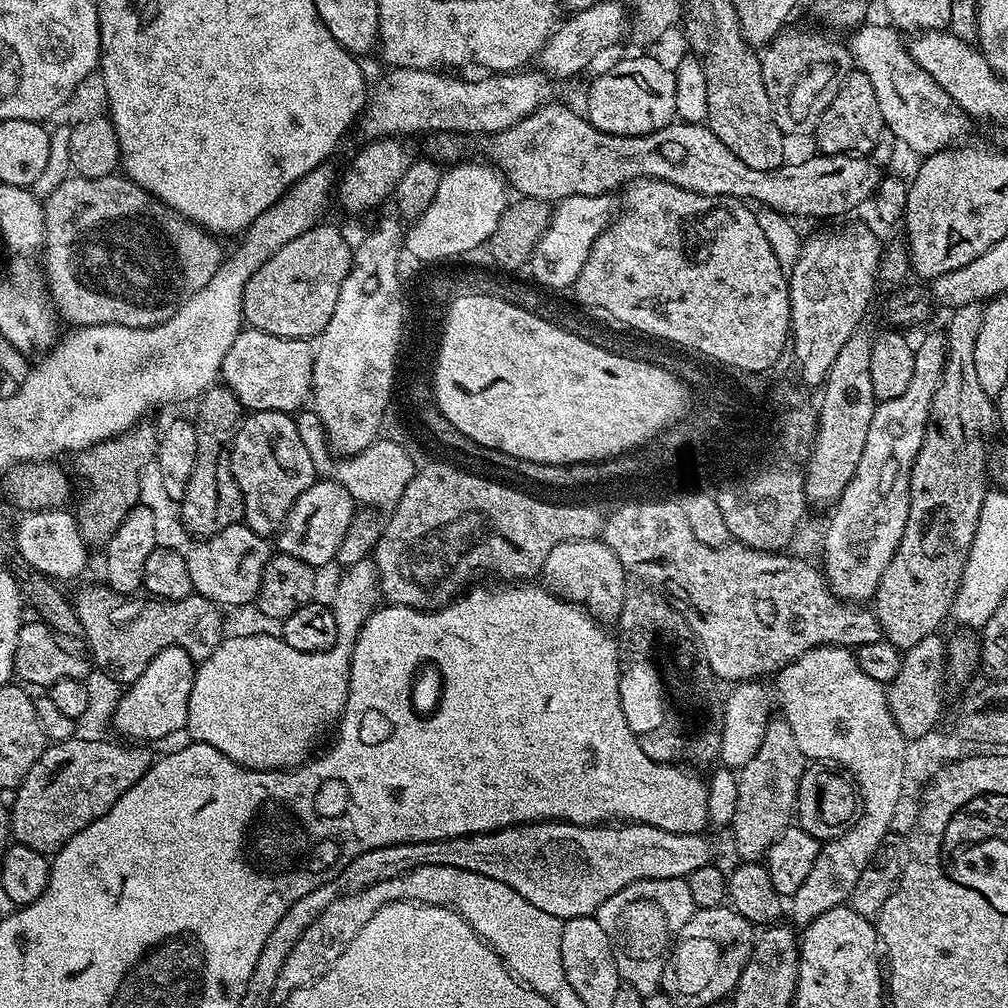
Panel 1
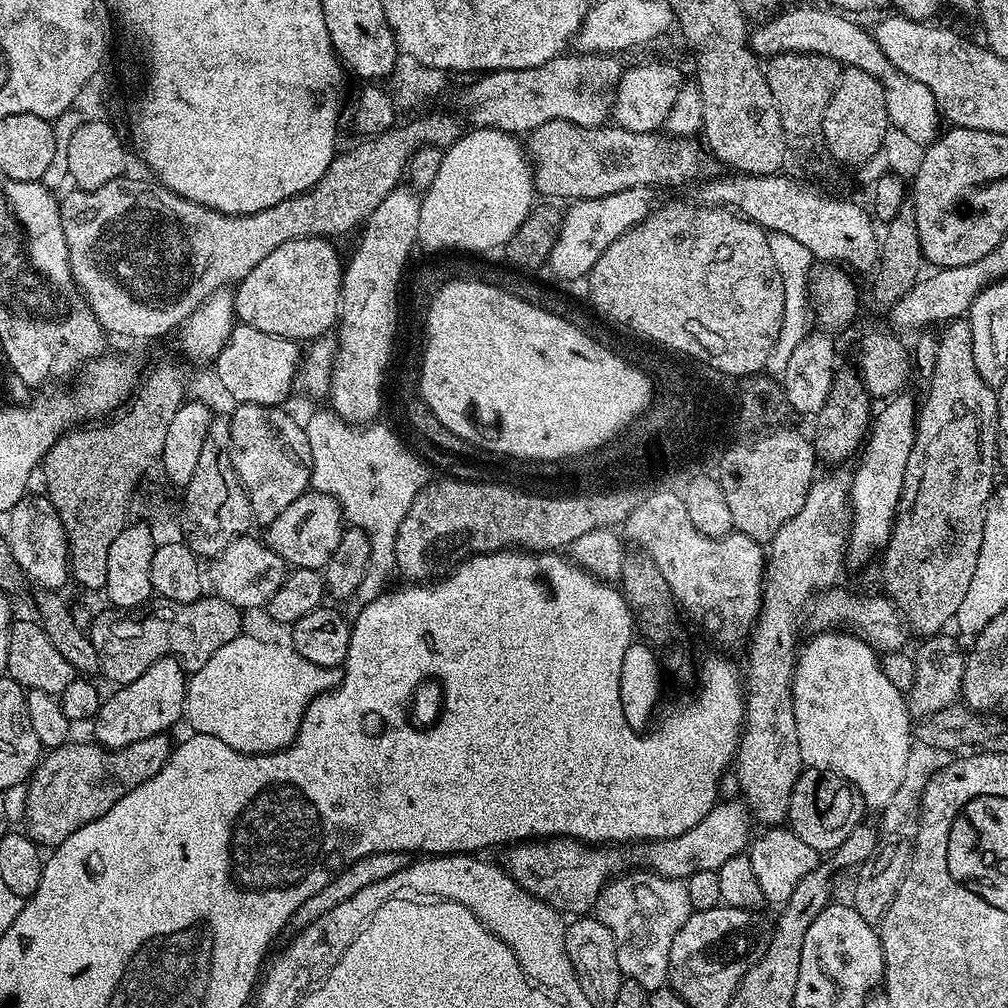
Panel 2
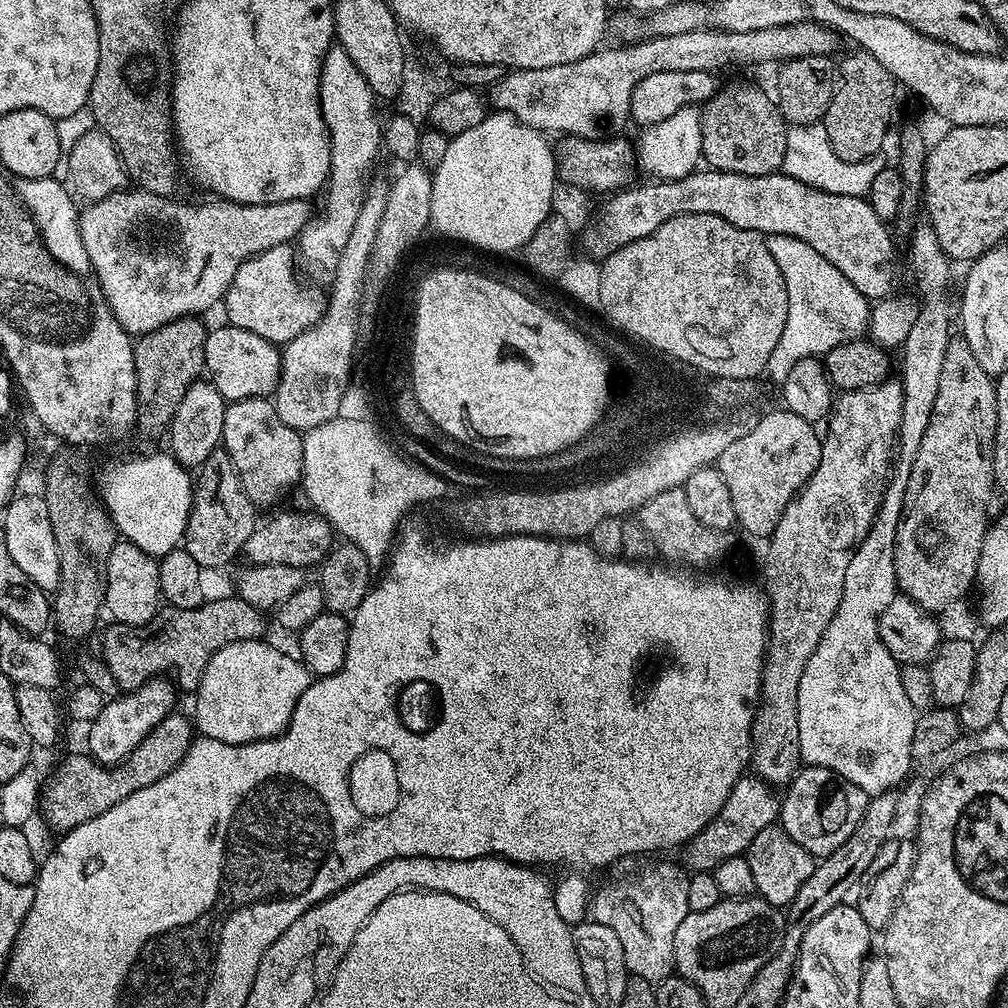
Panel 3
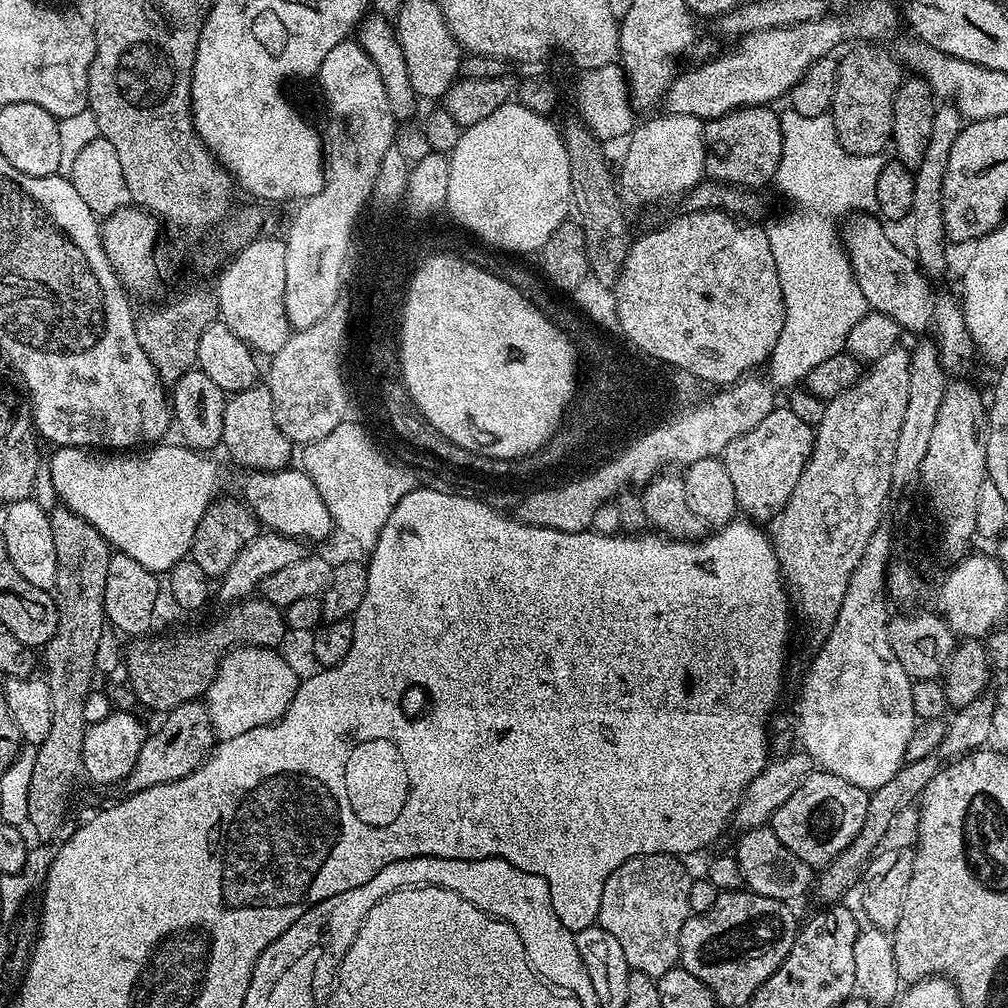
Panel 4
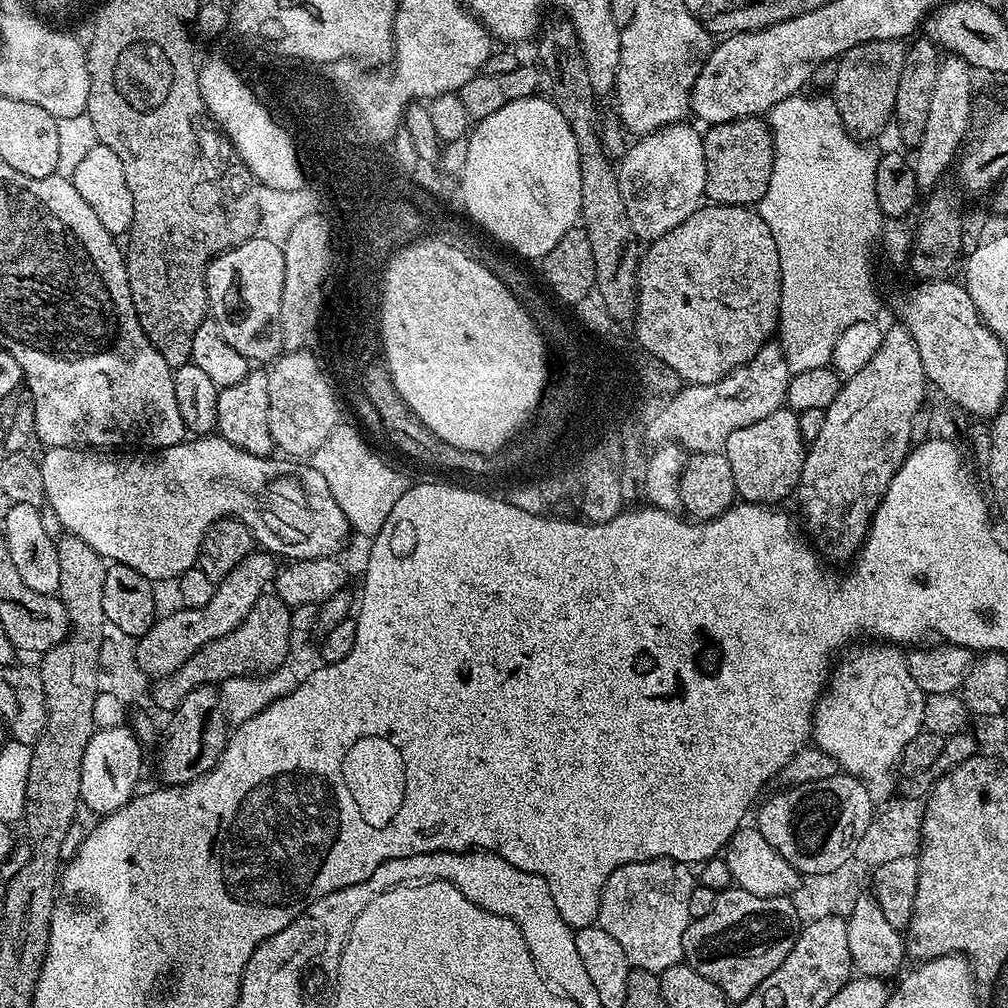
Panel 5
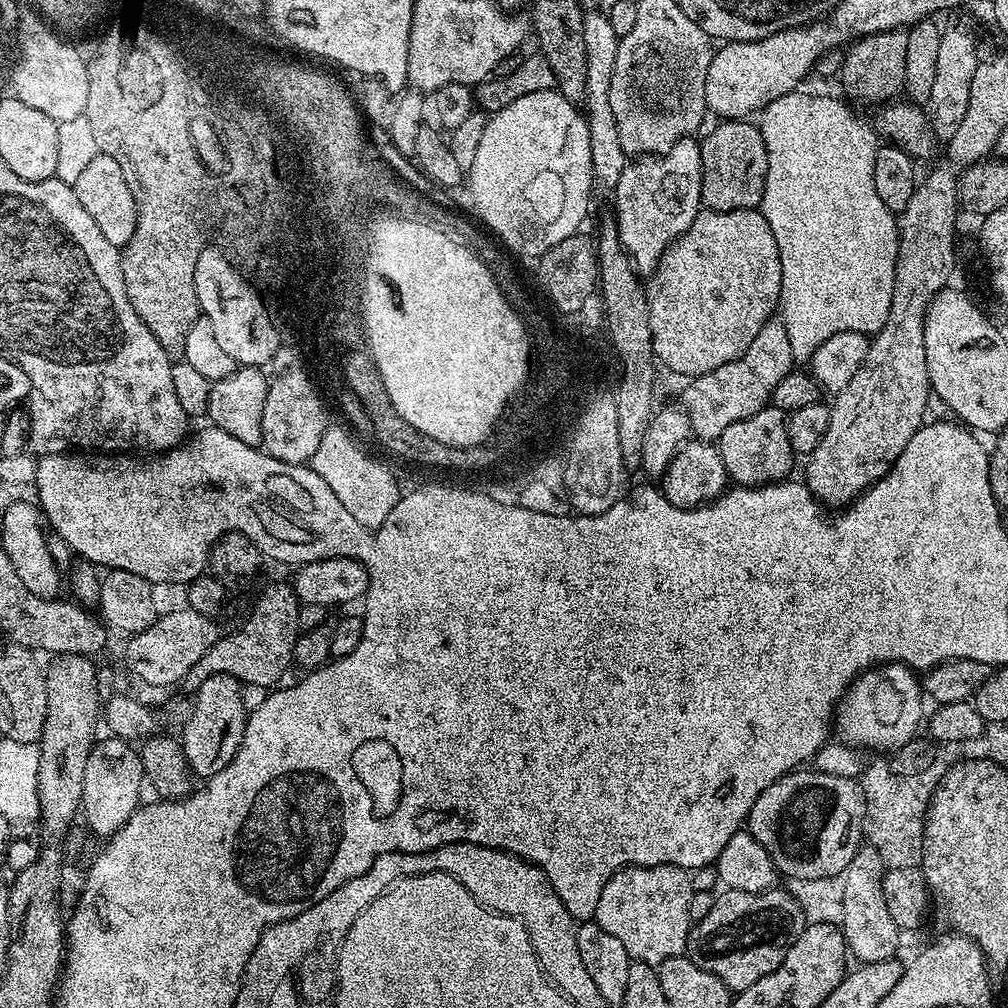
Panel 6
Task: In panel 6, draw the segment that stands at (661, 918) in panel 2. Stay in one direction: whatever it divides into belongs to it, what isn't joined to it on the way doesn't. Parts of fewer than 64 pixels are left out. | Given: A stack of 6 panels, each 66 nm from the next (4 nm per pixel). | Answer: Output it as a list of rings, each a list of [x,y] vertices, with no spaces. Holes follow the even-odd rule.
[[[663,864],[649,868],[622,868],[602,888],[594,923],[626,946],[633,961],[658,966],[666,958],[683,956],[694,927],[690,918],[691,875],[689,869]]]

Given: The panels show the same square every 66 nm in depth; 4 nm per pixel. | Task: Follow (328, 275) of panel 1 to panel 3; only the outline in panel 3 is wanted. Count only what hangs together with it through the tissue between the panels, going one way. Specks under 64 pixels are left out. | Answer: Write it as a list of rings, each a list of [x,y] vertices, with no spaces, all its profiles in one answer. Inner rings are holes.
[[[292,244],[274,246],[246,262],[242,262],[242,266],[238,266],[238,274],[234,274],[234,282],[230,282],[228,293],[222,301],[222,309],[224,308],[225,314],[228,315],[227,323],[231,327],[245,328],[266,338],[271,344],[285,346],[307,328],[314,327],[320,320],[320,316],[324,313],[325,297],[323,295],[320,297],[318,293],[310,292],[306,288],[300,288],[295,274],[292,273],[292,252],[294,256]]]

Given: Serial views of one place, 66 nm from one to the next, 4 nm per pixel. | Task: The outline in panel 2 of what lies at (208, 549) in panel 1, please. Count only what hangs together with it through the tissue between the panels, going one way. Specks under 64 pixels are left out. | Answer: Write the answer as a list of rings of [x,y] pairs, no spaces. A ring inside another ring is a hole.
[[[245,534],[231,540],[226,550],[211,561],[210,584],[214,587],[215,595],[228,600],[235,608],[262,608],[268,600],[278,594],[278,586],[288,577],[290,568],[284,559],[274,550],[268,548],[263,539],[255,540],[252,534]]]

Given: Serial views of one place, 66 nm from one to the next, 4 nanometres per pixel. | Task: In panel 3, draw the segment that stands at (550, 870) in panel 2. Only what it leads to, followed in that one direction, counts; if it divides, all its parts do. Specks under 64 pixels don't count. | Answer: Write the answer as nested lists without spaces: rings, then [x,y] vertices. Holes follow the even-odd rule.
[[[755,774],[741,776],[722,810],[718,810],[716,817],[693,840],[688,841],[687,867],[698,872],[712,872],[726,859],[744,856],[750,842],[754,842],[754,838],[762,834],[762,830],[771,828],[777,823],[781,797],[778,792],[776,796],[776,792],[777,789],[773,785]]]

